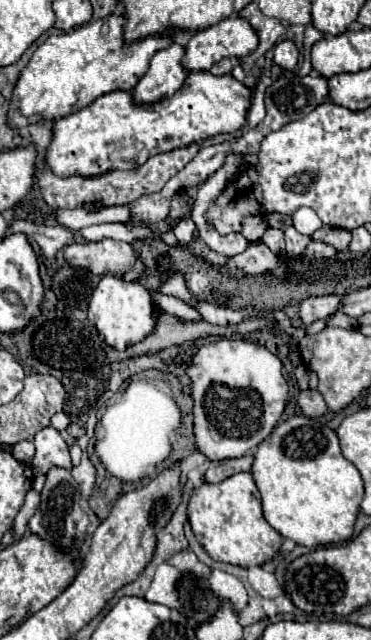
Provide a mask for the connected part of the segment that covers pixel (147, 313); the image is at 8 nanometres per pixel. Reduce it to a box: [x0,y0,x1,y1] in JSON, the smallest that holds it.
[88,275,154,351]

